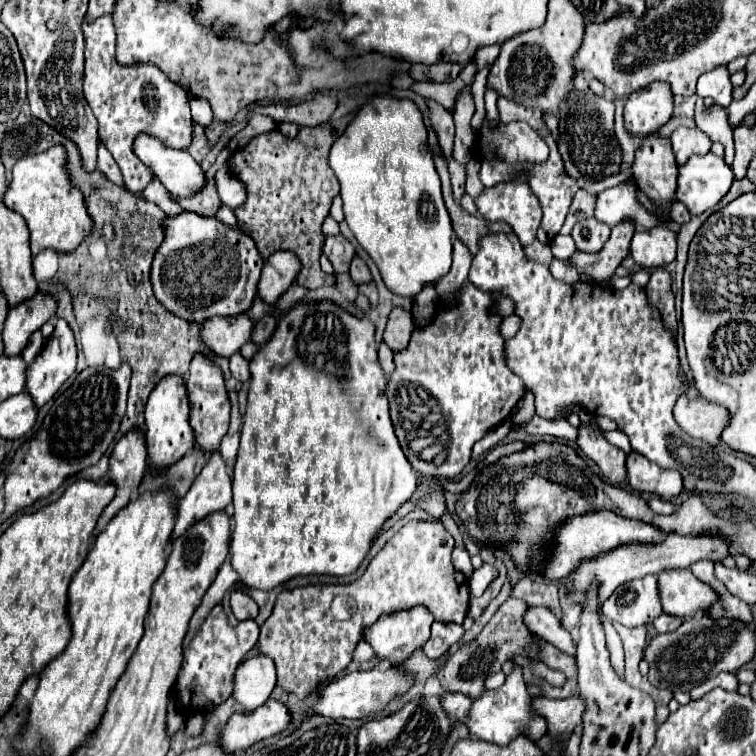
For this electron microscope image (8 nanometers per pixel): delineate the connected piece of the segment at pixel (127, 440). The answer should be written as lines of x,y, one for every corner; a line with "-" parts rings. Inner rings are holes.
140,430
126,432
114,446
110,456
110,480
116,482
118,492
112,502
104,508
94,536
110,522
110,516
122,508
122,504
130,502
132,492
140,486
140,480
148,468
148,454
146,454
146,436

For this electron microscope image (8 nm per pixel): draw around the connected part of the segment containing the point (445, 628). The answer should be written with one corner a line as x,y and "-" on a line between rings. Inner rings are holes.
434,622
432,624
432,636
422,648
426,656
430,658
440,658
442,654
448,652
448,648
456,642
460,642
464,636
464,628
458,624
446,624
446,622

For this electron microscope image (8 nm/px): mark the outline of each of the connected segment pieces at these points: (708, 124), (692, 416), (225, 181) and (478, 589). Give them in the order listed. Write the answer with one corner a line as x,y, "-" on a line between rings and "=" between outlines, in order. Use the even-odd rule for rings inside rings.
698,100
698,106
696,106
696,116
694,116
696,126
702,132
706,132
710,136
710,140
716,140
726,148
724,160
728,164
732,164
732,158
734,158
734,140
732,140
734,128
728,122
728,110
724,106
720,106
720,104
712,104
710,112
704,116
702,114
702,100
-
698,112
700,112
700,116
698,116
=
680,396
674,406
674,416
684,432
696,440
708,442
710,446
722,442
722,430
730,424
730,412
704,398
688,400
686,396
=
226,168
216,172
216,188
218,188
220,200
232,210
236,210
236,206
240,208
246,202
246,190
244,190
246,186
240,184
236,176
230,176
=
482,564
482,568
474,570
474,574
468,578
468,580
470,580
472,596
482,596
494,576
496,576
496,570
494,570
494,566
490,566
490,564

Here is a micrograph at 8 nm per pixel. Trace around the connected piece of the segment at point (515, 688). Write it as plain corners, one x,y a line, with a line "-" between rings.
516,666
508,674
502,688
486,690
480,696
480,700
474,700
466,724
468,724
472,736
476,736
480,740
494,742
498,746
508,746
520,734
526,734
530,740
538,740
540,736
544,736
546,718
532,708
532,696
526,690
526,684
522,680
522,666

